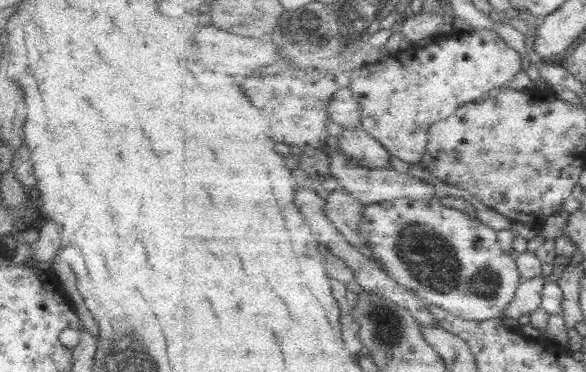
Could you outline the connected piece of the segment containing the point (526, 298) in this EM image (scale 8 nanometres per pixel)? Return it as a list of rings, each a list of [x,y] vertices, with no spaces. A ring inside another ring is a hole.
[[[542,276],[527,278],[521,281],[515,299],[509,304],[505,315],[507,318],[518,319],[521,316],[530,316],[541,308],[542,295],[546,279]]]

